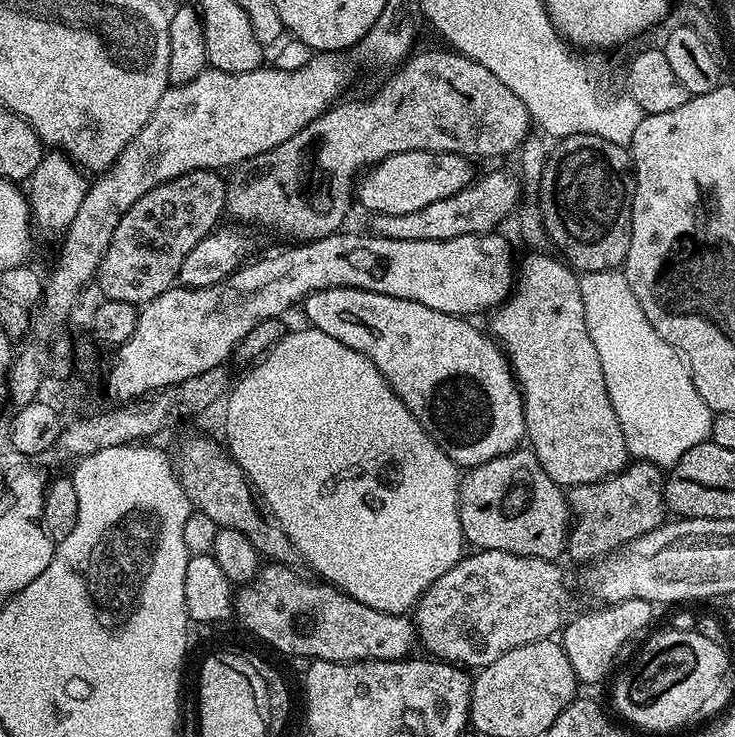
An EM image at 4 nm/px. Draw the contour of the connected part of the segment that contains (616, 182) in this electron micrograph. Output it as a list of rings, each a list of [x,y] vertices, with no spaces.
[[[590,134],[566,136],[557,144],[560,145],[549,151],[538,197],[549,241],[564,251],[563,259],[577,273],[619,269],[630,250],[632,237],[632,195],[636,189],[636,174],[632,171],[629,149]]]

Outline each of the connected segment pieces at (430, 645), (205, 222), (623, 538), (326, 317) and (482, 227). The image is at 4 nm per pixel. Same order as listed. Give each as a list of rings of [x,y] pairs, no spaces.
[[[476,550],[471,554],[465,555],[453,568],[446,570],[446,574],[442,574],[442,578],[438,578],[434,581],[434,583],[420,595],[419,601],[414,609],[414,627],[419,643],[422,645],[422,648],[424,644],[425,650],[428,651],[425,653],[431,654],[437,660],[463,666],[468,670],[479,670],[490,666],[490,662],[495,662],[497,658],[502,658],[502,654],[506,654],[506,650],[514,650],[514,646],[526,646],[526,642],[546,640],[555,637],[557,633],[563,629],[570,616],[568,607],[572,604],[572,592],[568,589],[568,576],[559,568],[559,563],[557,563],[556,560],[543,560],[542,558],[519,556],[518,554],[510,554],[502,550]]]
[[[196,168],[193,172],[182,174],[173,180],[154,186],[138,202],[122,214],[118,222],[118,230],[114,230],[114,238],[110,238],[110,246],[102,258],[94,277],[95,287],[100,287],[100,296],[118,302],[130,302],[143,306],[158,298],[167,288],[177,283],[182,262],[186,262],[186,254],[202,242],[221,223],[220,215],[226,212],[226,180],[219,171],[207,168]]]
[[[645,460],[629,463],[621,472],[598,482],[573,484],[567,489],[570,531],[567,555],[583,562],[595,562],[634,538],[665,523],[665,473]]]
[[[327,288],[311,292],[309,296],[304,297],[302,309],[304,316],[313,324],[315,331],[322,336],[338,338],[350,350],[360,352],[380,373],[384,375],[384,380],[396,392],[396,396],[407,406],[410,414],[418,418],[418,422],[430,434],[430,438],[438,445],[443,452],[449,456],[458,466],[465,469],[473,468],[476,464],[490,462],[507,452],[514,452],[521,447],[525,439],[524,430],[524,400],[520,396],[520,386],[516,383],[516,377],[512,374],[512,366],[508,363],[507,356],[504,355],[504,349],[496,343],[495,339],[487,331],[475,328],[468,318],[451,316],[442,310],[430,310],[430,306],[422,306],[422,302],[410,302],[406,298],[390,298],[390,294],[374,294],[370,290],[358,290],[357,288]]]
[[[488,172],[484,177],[473,179],[458,194],[450,194],[450,198],[442,198],[430,206],[422,206],[422,210],[414,210],[414,214],[382,214],[376,216],[375,235],[386,238],[398,238],[406,242],[419,240],[445,240],[458,238],[466,234],[482,234],[495,232],[504,219],[515,213],[522,200],[522,184],[515,175],[508,172]]]

